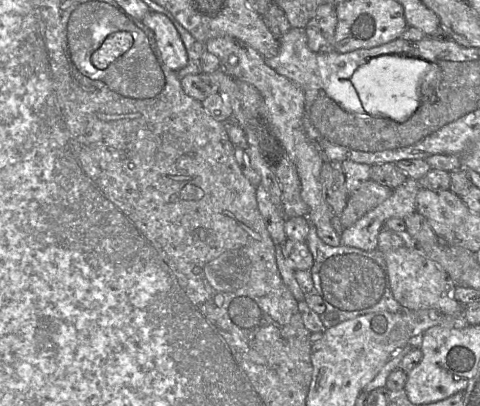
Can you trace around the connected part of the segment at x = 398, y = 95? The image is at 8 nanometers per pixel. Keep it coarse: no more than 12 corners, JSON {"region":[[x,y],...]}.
{"region":[[382,55],[350,81],[367,113],[404,122],[424,60]]}

